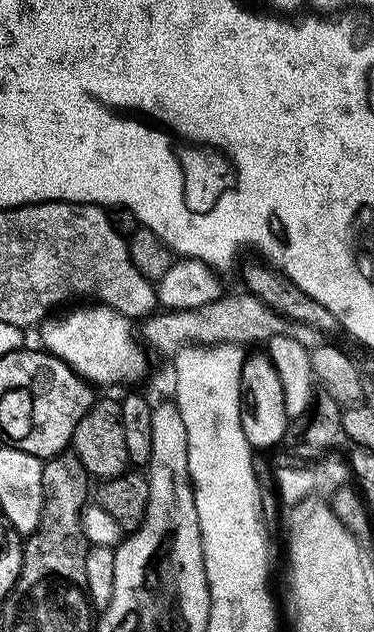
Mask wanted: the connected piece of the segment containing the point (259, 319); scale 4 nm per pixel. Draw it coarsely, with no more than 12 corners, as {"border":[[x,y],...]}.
{"border":[[223,293],[195,310],[155,312],[140,338],[158,354],[249,347],[290,334],[307,350],[323,331],[282,318],[257,295]]}

